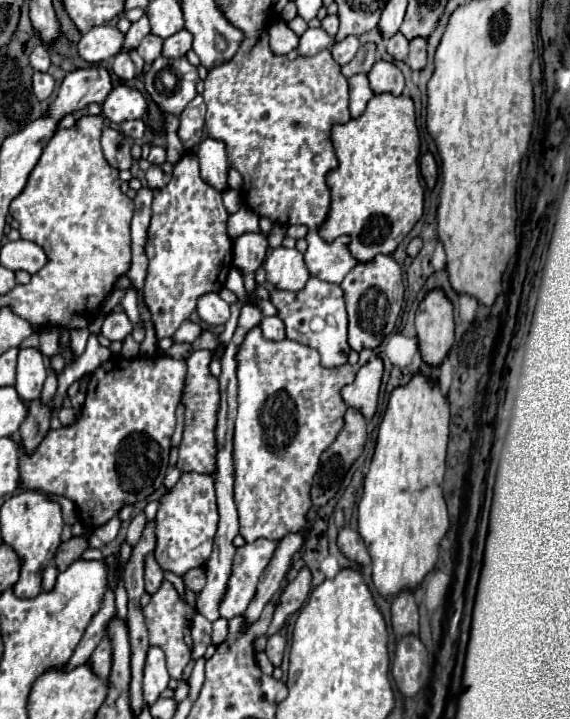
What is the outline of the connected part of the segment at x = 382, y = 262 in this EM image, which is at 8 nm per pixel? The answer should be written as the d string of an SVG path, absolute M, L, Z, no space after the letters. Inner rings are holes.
M377 255L371 263L357 263L341 283L347 317L349 317L349 347L353 351L377 349L381 341L395 329L395 321L403 307L403 275L401 267L389 255Z

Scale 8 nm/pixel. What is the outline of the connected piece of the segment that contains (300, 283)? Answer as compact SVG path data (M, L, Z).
M277 247L265 259L267 281L273 283L277 289L299 291L305 287L309 279L309 271L303 263L303 255L297 249Z

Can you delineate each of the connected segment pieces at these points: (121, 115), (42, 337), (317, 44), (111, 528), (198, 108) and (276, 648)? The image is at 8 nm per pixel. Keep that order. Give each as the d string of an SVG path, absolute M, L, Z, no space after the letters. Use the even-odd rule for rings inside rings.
M119 85L107 95L101 109L111 123L123 123L127 119L141 119L147 111L147 101L137 89Z
M53 327L53 329L45 329L39 333L39 341L41 341L41 353L47 355L47 357L53 357L57 353L61 353L63 357L67 357L67 363L71 363L69 357L71 355L71 349L69 347L61 347L59 345L59 335L61 335L61 329Z
M307 29L301 39L299 39L299 55L301 57L311 57L311 55L317 55L319 51L327 49L331 45L331 35L327 35L323 29Z
M113 517L109 523L105 523L105 525L101 525L99 529L95 529L93 535L91 535L91 539L89 539L89 547L101 549L101 547L107 545L109 541L113 541L113 539L117 537L117 533L119 533L119 525L121 525L119 517Z
M197 95L179 115L177 135L183 141L185 149L191 149L201 141L203 121L205 121L205 101L203 101L203 95Z
M276 633L271 639L269 639L269 641L267 641L267 649L265 649L265 653L267 653L269 661L271 661L275 667L281 665L283 651L285 651L286 645L286 638L280 633Z

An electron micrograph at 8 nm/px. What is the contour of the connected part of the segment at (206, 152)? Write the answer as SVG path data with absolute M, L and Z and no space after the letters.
M205 139L199 143L199 165L201 165L201 179L211 185L215 191L223 193L229 189L227 185L227 153L223 147L223 141L215 141L215 139Z

